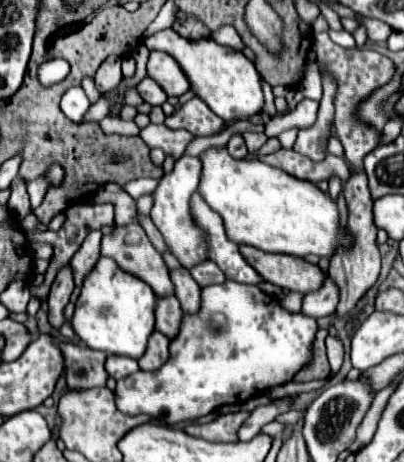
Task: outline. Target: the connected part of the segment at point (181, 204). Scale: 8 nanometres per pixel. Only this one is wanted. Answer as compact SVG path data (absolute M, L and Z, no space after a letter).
M182 156L176 164L174 170L166 176L162 176L160 184L156 186L156 190L152 192L154 198L154 206L150 212L152 222L156 224L156 228L162 232L166 244L170 246L172 254L182 262L184 268L194 266L196 262L202 262L206 258L206 246L200 234L200 228L192 222L190 218L190 196L194 194L194 190L200 184L200 172L202 172L202 164L200 158L190 158L190 156Z

